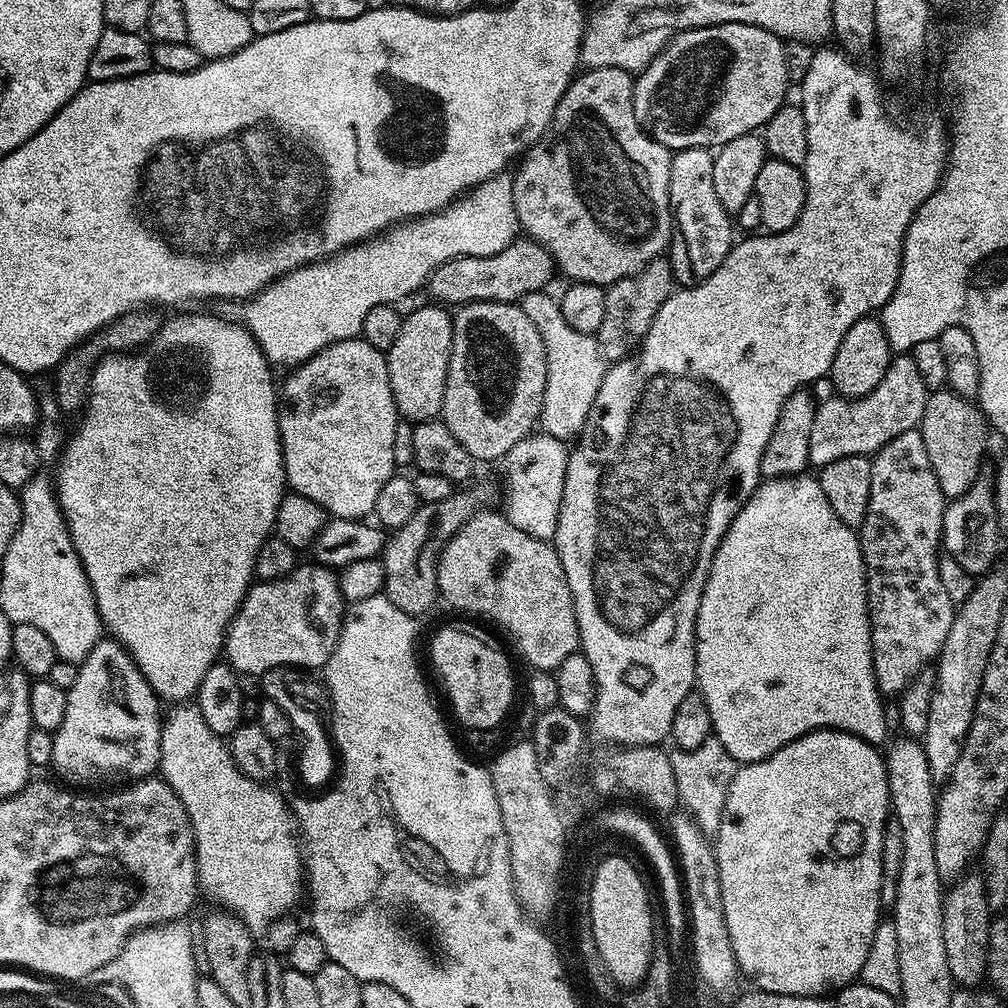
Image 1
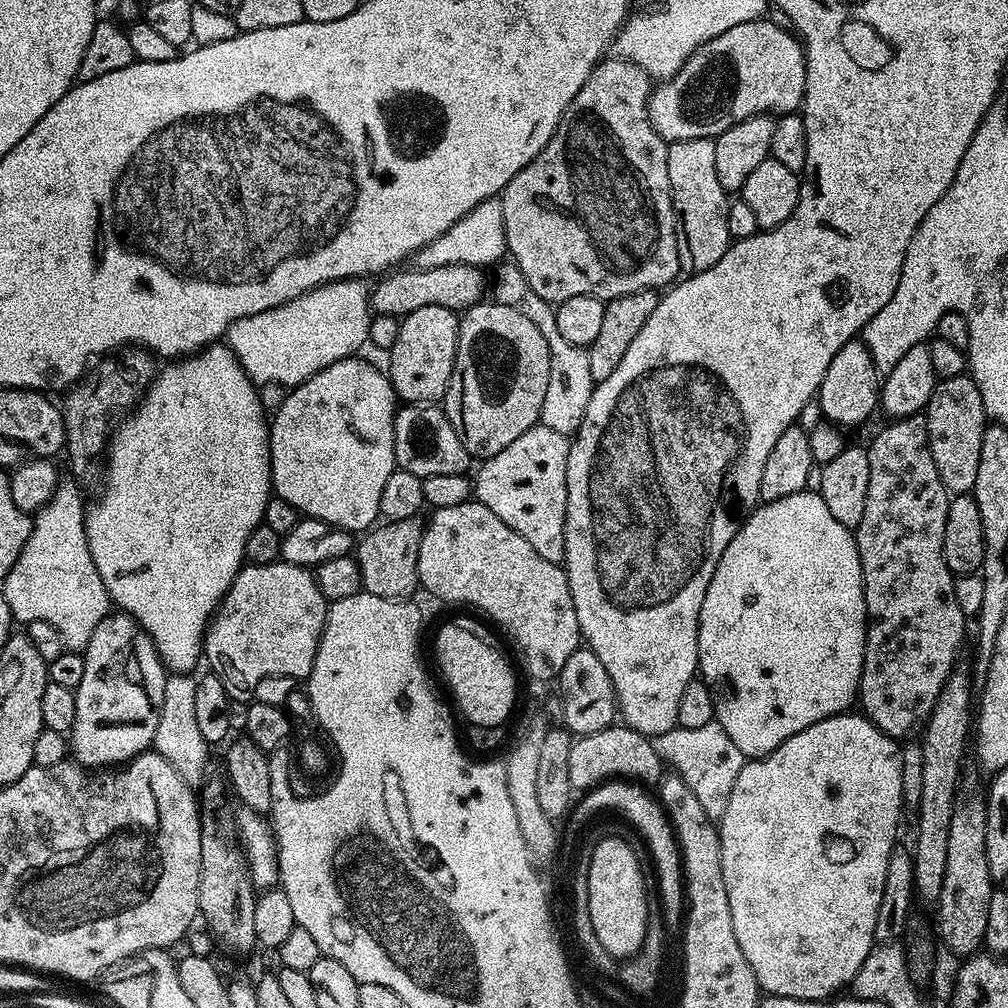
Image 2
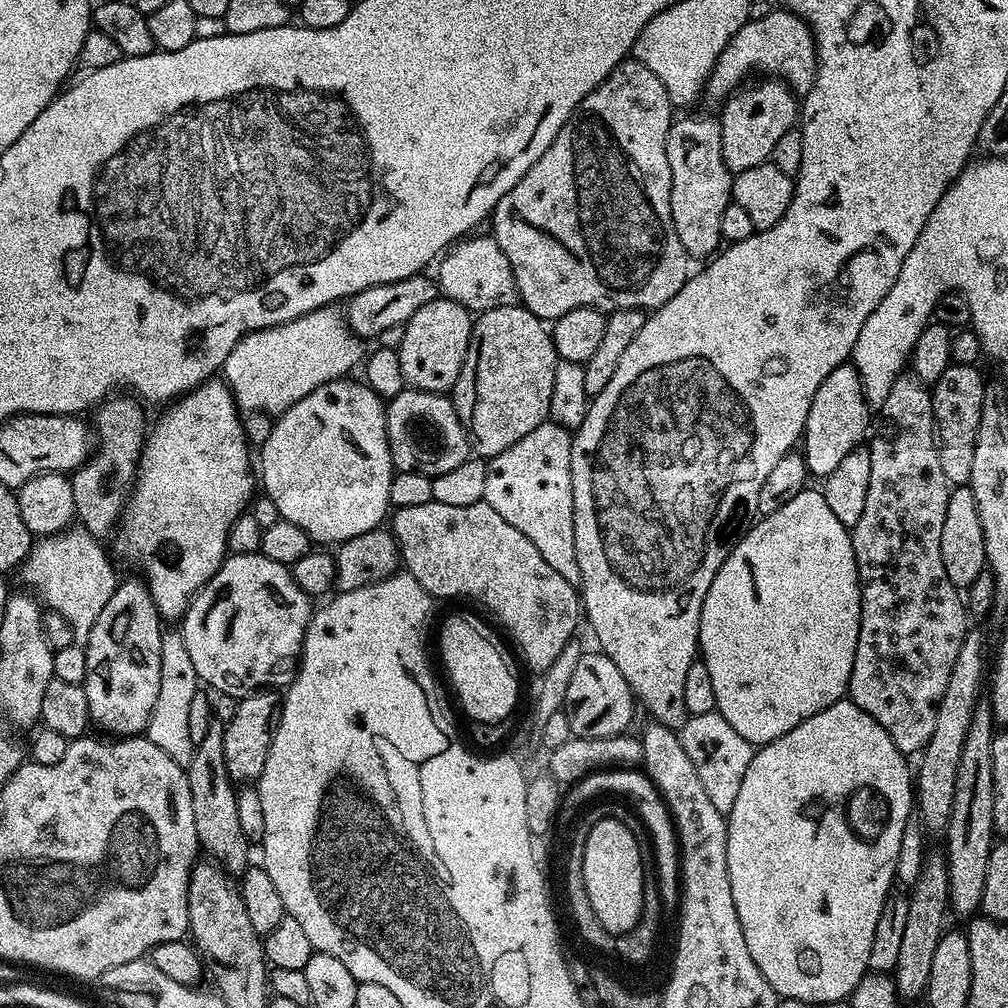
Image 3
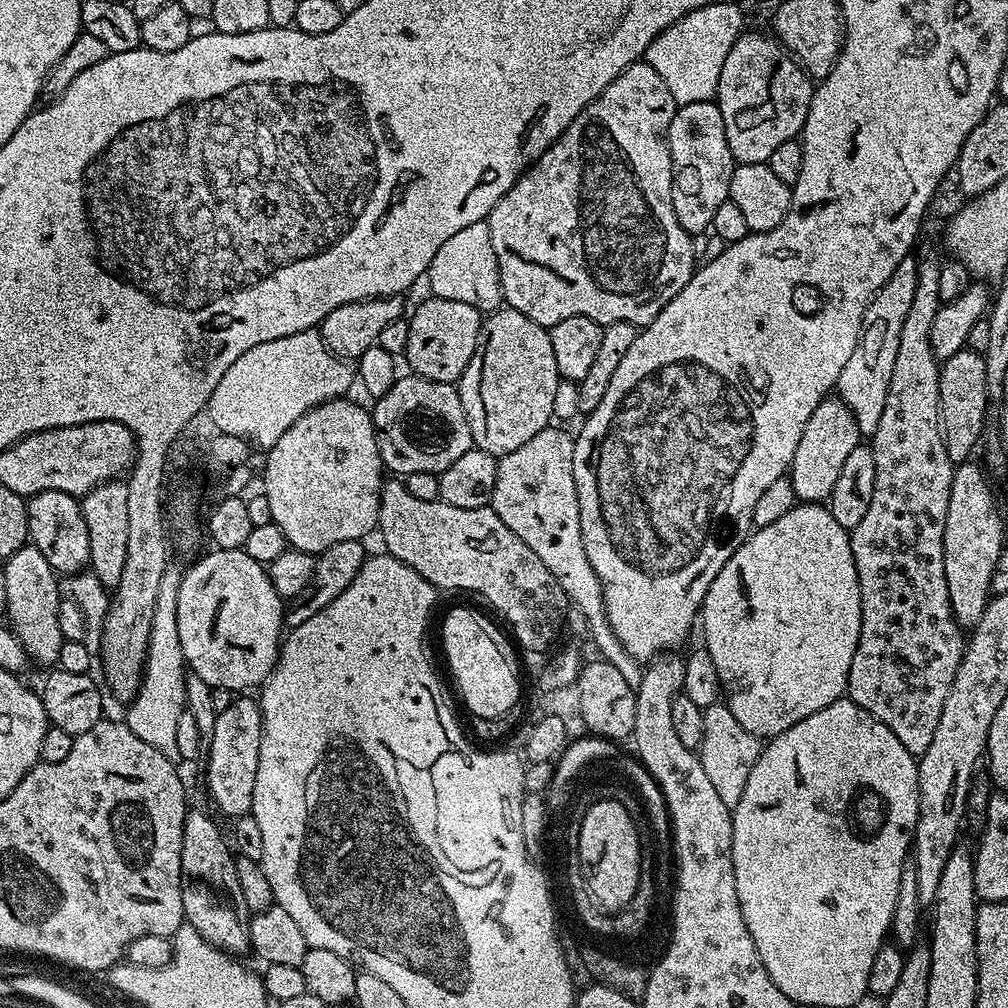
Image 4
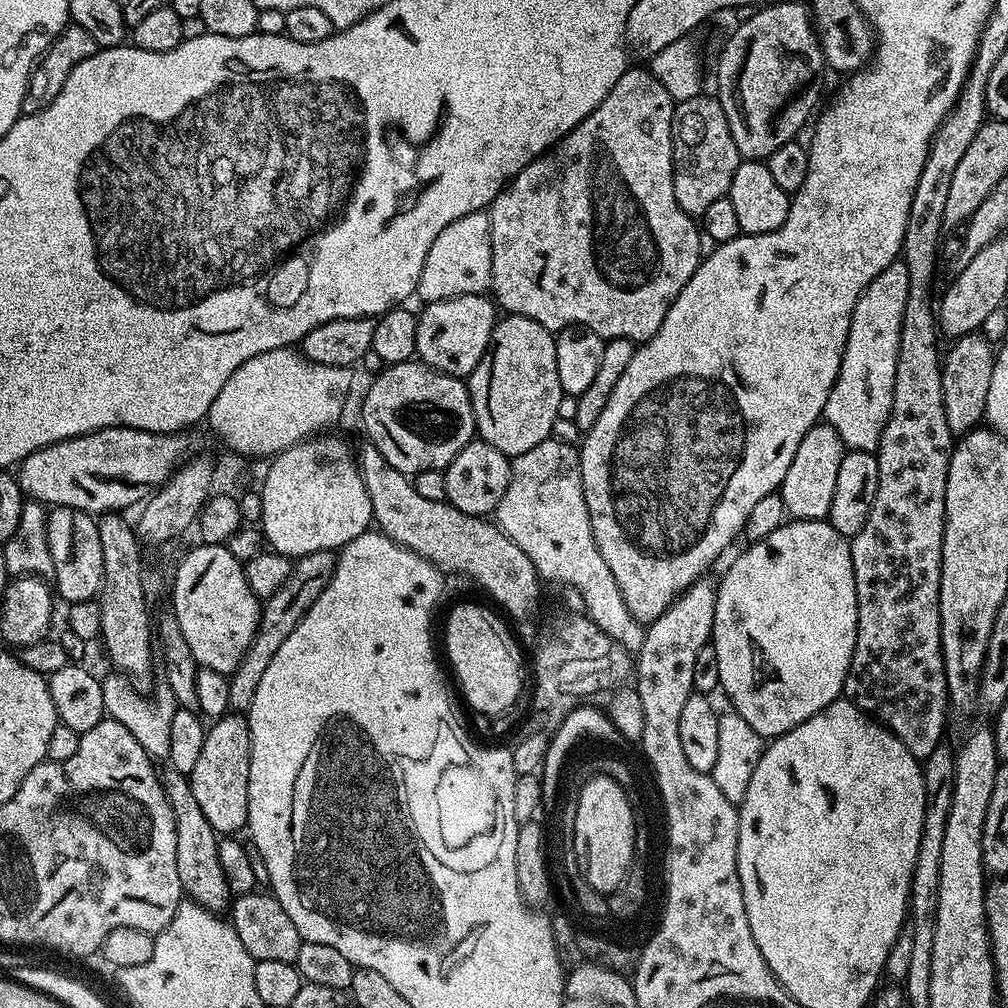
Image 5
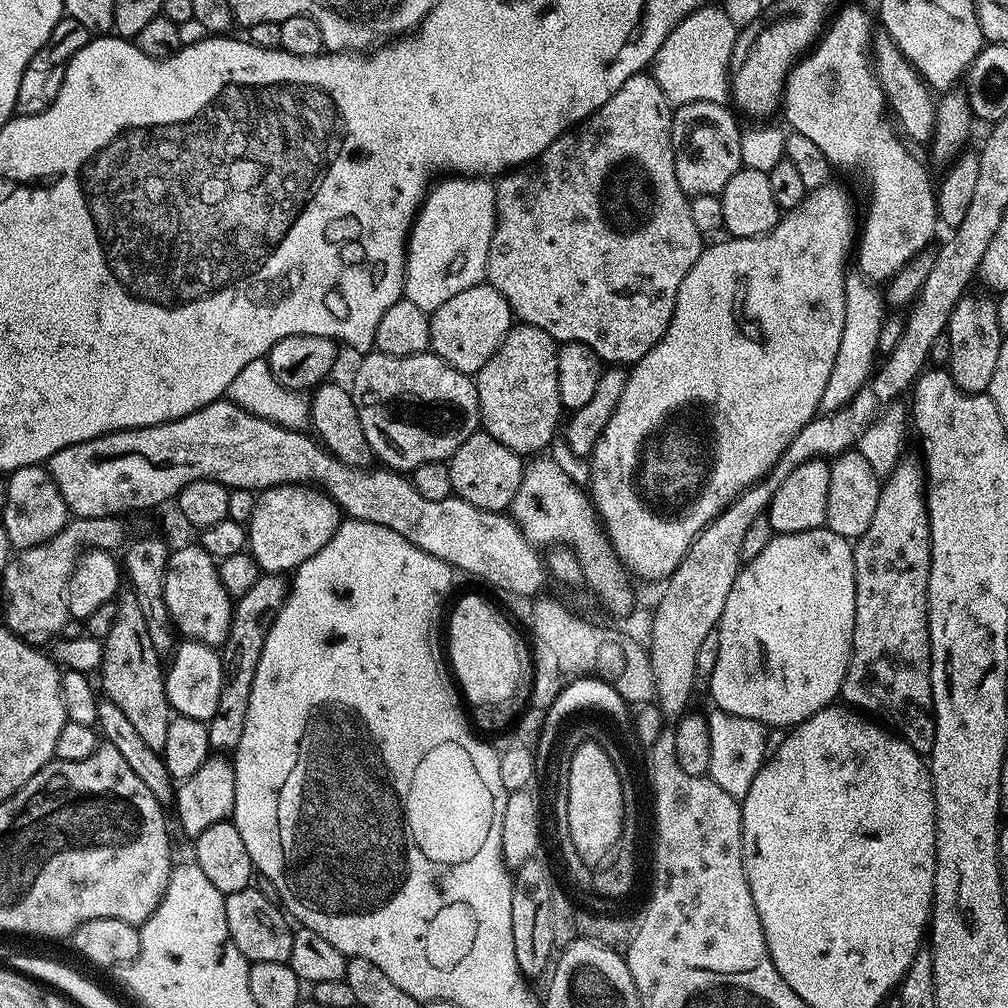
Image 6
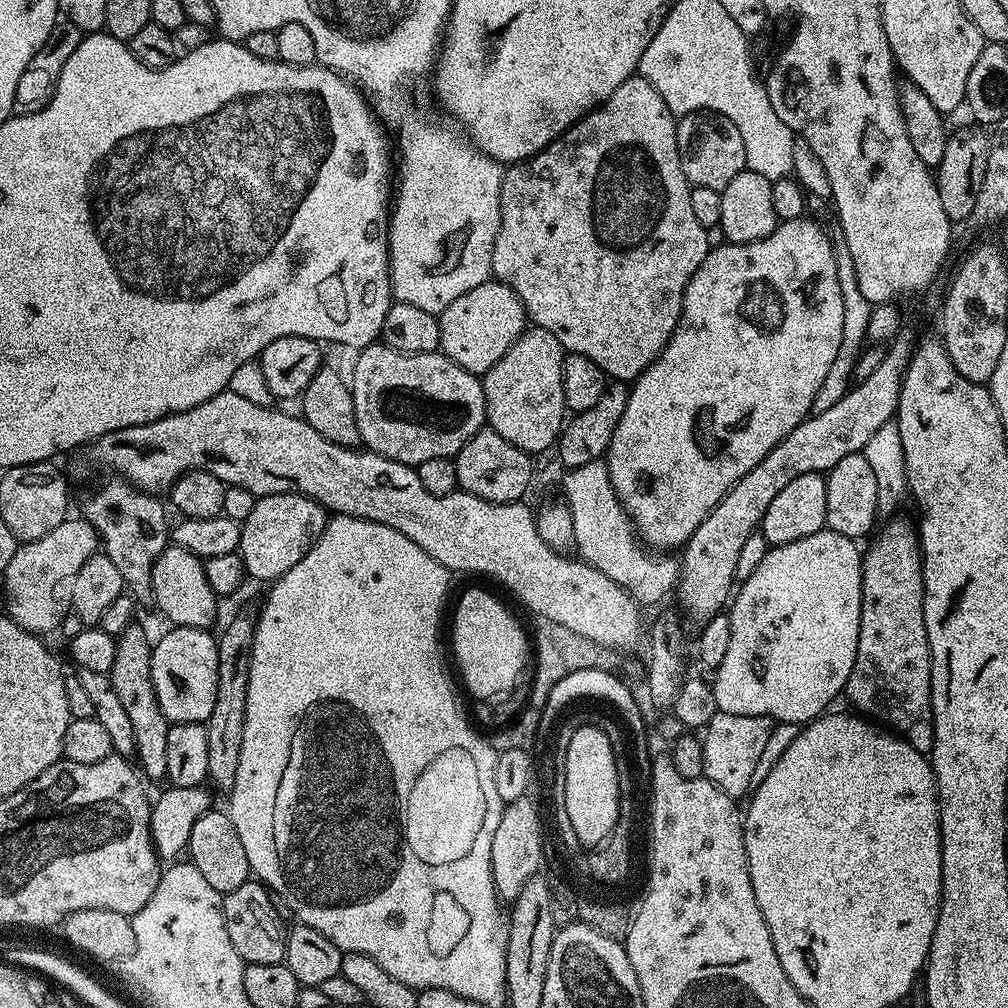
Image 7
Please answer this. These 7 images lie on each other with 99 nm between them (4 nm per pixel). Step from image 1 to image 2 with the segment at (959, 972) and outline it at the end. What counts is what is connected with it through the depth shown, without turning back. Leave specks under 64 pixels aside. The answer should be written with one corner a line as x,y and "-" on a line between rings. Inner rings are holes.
965,771
960,778
960,787
954,806
954,818
950,818
950,842
946,842
946,878
942,878
940,899
935,905
936,928
940,931
940,940
959,958
967,958
981,951
986,934
986,917
990,907
990,894
994,882
990,878
990,869
986,867
986,806
985,789
982,780
974,773

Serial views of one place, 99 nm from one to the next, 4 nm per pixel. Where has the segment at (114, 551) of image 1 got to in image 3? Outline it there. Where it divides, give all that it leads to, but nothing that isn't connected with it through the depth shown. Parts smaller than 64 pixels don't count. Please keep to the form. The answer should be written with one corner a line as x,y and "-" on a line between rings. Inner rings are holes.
223,379
205,380
185,396
171,401
161,412
164,413
153,428
151,425
140,452
136,483
115,540
117,550
144,571
142,576
156,611
165,621
179,621
188,611
192,597
211,580
226,559
232,528
245,515
244,507
252,496
248,471
251,468
253,471
254,460
248,457
250,445
244,434
241,409

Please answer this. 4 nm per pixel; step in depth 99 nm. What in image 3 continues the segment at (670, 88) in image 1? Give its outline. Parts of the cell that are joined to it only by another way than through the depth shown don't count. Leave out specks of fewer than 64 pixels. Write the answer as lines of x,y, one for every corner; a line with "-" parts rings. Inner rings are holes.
787,10
768,12
765,16
749,19
730,38
728,45
718,54
716,64
704,82
702,100
708,104
723,105
724,101
737,91
749,79
751,72
760,74
780,74
792,60
796,52
796,44
809,39
807,24
800,17
-
745,79
745,80
744,80
-
744,80
744,81
743,81

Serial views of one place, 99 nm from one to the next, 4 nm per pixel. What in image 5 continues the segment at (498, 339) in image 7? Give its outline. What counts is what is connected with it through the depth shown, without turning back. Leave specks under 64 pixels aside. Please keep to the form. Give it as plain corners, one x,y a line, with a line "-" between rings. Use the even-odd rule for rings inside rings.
487,295
455,296
449,300
439,300
433,304
425,303
424,309
419,309
418,338
416,339
416,356
421,364
429,364
434,370
446,373
447,376
467,378
482,362
482,354
486,354
488,343
492,340
492,331
498,319
498,308

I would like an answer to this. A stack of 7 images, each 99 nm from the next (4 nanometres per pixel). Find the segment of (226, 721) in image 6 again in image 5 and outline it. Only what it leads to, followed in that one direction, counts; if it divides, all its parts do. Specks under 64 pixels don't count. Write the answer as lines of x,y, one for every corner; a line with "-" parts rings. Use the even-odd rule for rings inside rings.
311,552
299,557
292,565
292,572
286,578
284,585
276,593
263,601
260,610
260,625
256,631
254,642
246,650
242,662
230,673
228,685
230,686
229,709
247,710
254,702
254,690
258,690
258,682
262,682
262,674
266,666
270,666
270,658
278,654
278,646
298,626
298,622
314,606
314,602
326,590
332,572
336,568
336,556
332,552

